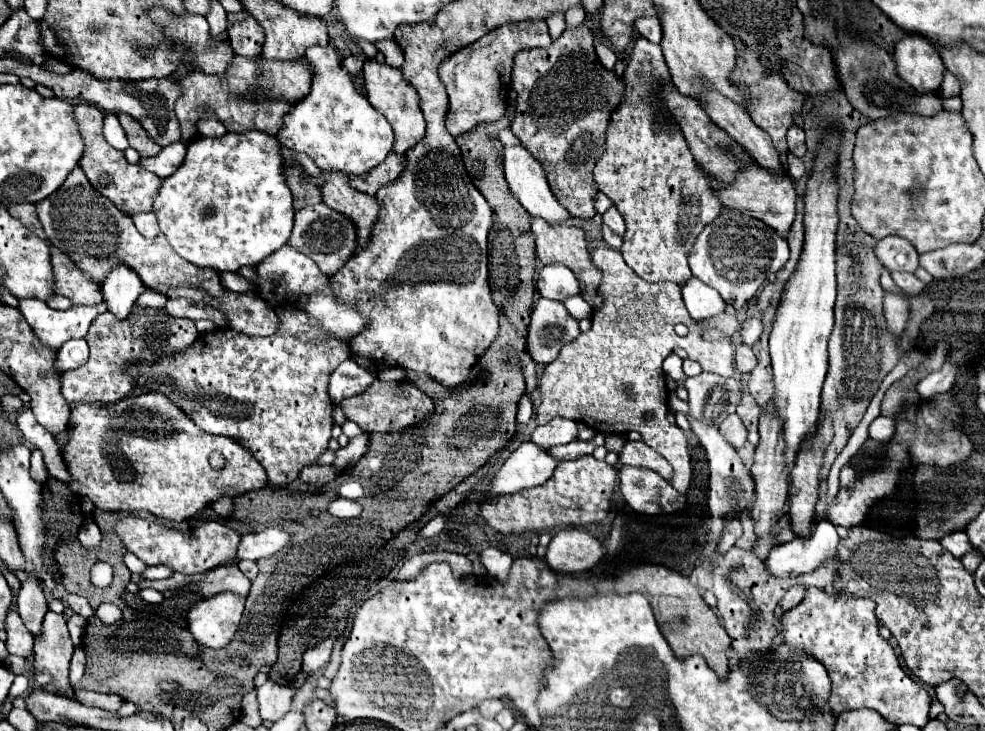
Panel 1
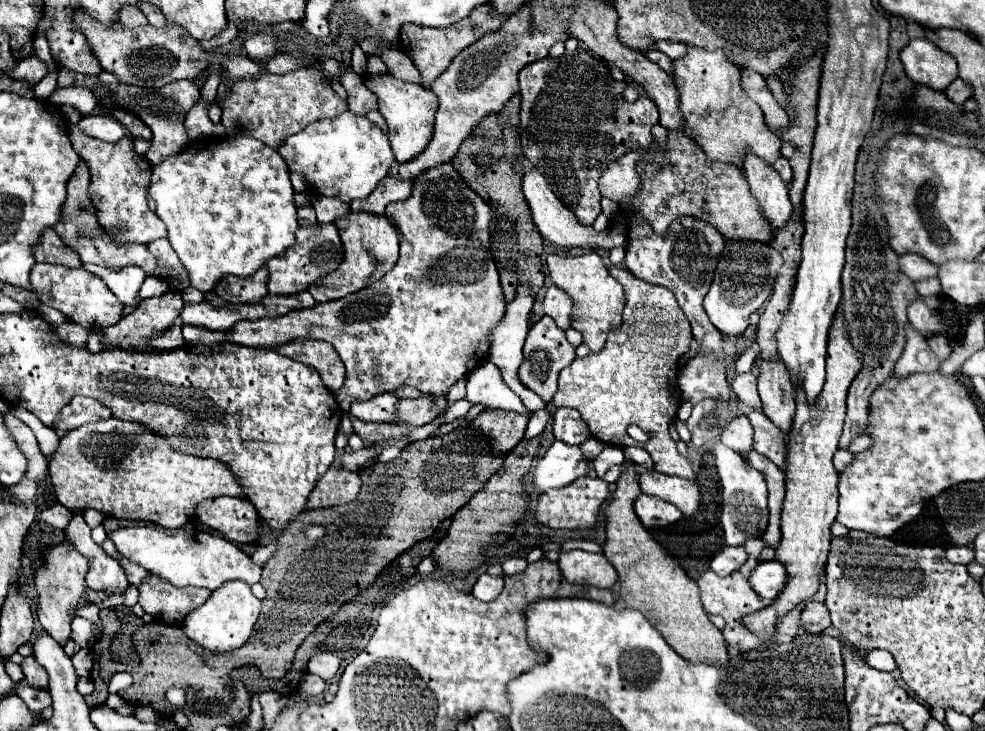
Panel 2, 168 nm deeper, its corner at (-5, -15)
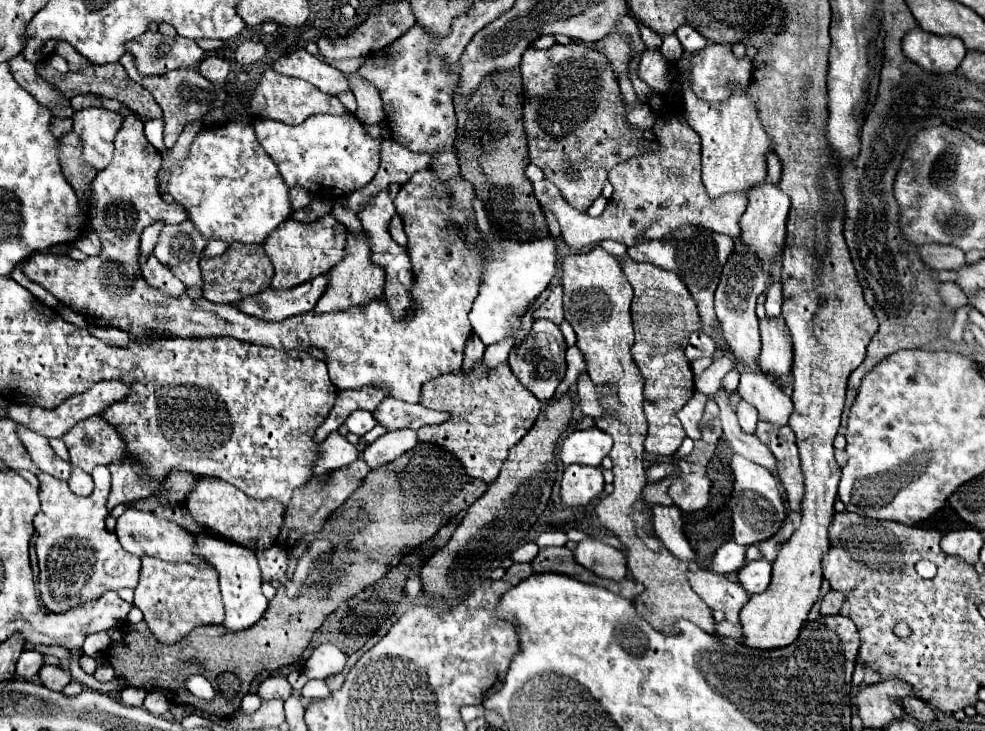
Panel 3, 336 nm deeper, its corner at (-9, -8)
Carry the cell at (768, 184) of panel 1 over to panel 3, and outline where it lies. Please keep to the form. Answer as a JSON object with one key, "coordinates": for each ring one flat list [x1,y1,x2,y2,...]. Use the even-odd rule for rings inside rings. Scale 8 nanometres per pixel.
{"coordinates":[[680,115,658,117,652,131,660,145,658,149,622,161,622,165,608,171,608,181,612,187,624,191,614,191,606,211,598,219,568,205,552,181,542,179,534,183,536,199,540,201,542,209,550,211,560,223,566,245,580,249,586,245,596,245,604,239,612,239,632,247,646,239,662,239,686,223,730,235,732,239,740,237,740,217,748,207,748,197,746,193,726,193,716,199,708,197,700,173,700,137,694,133,694,129,690,129,686,119]]}

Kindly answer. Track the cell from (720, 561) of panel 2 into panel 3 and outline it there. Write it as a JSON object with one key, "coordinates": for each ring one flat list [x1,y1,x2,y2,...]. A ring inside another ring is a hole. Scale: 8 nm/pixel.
{"coordinates":[[728,541,714,553,710,569,724,575,738,571,744,563,746,563,746,547,736,545,736,541]]}

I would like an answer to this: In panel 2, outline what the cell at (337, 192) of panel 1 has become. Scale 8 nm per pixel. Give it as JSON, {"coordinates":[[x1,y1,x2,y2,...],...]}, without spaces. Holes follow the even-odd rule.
{"coordinates":[[350,212,346,218,336,220,336,228,342,238,344,262,340,264,338,270,326,274,316,284,310,284,308,292,314,296,316,302,340,300,348,294,354,294,354,292,366,288,368,284,380,280,398,262,398,232,386,220,386,216,374,216,374,214,366,214,366,212,364,214]]}

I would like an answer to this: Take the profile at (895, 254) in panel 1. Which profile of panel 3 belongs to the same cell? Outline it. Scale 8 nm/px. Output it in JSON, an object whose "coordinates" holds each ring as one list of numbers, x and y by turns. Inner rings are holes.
{"coordinates":[[922,245,920,259,930,269,960,269,964,265,964,251,952,245]]}

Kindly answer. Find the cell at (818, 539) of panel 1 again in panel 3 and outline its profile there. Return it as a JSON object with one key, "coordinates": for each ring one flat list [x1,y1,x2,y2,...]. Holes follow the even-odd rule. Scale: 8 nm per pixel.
{"coordinates":[[766,559,760,561,750,561,738,571,738,581,744,585,748,593,762,593,770,585,770,569,772,563]]}

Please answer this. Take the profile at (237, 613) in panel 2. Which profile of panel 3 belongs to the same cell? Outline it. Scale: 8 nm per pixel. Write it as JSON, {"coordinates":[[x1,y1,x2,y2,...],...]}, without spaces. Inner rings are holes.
{"coordinates":[[196,535,196,553,200,557,204,557,206,561,212,561,212,565,220,573,220,593,222,593,222,601,224,601,224,609,226,609,222,627,228,633,236,633,236,631,244,631,244,629,252,627,264,615,266,605,268,605,268,601,260,589,262,577,260,577,260,567,258,567,254,551,244,549,242,545,236,545,236,543,216,539,216,537]]}

